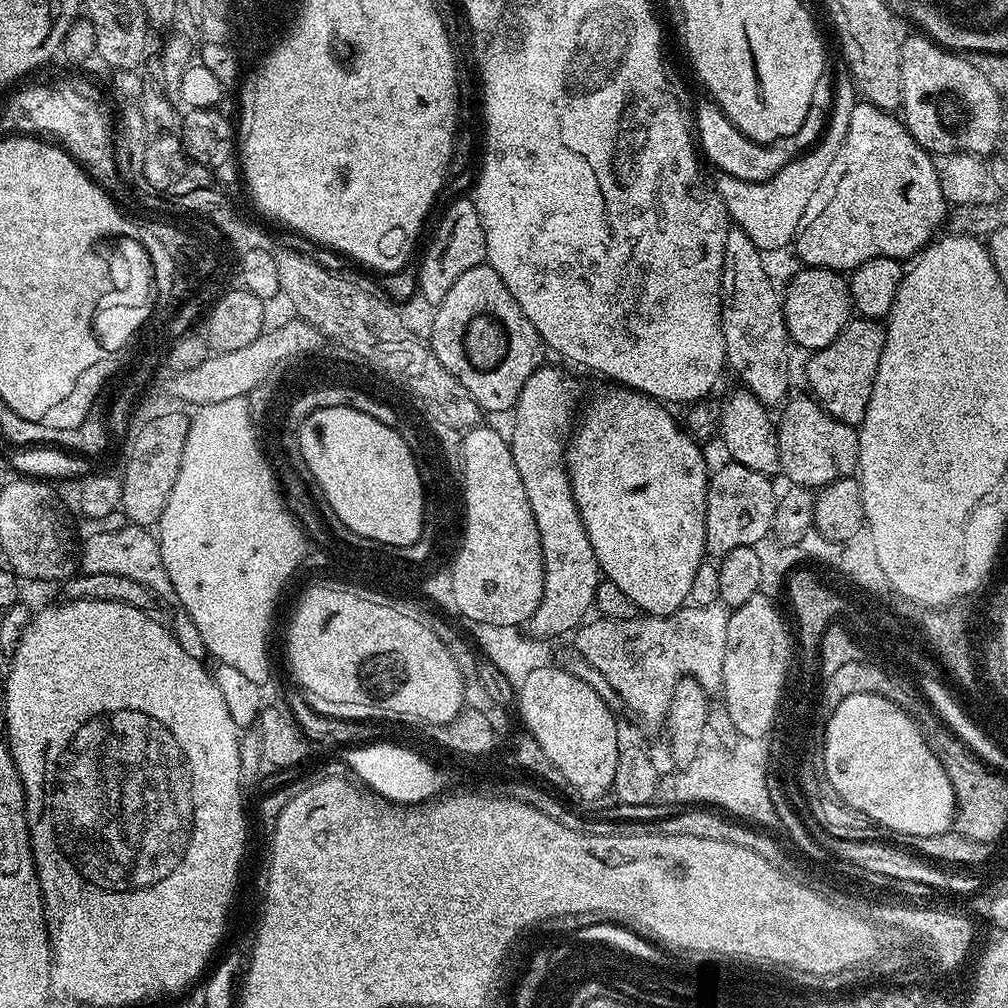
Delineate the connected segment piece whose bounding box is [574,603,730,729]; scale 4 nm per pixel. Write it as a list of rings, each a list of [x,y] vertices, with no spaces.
[[[716,603],[700,607],[685,606],[668,616],[638,614],[632,620],[589,619],[575,633],[575,651],[588,660],[594,670],[600,671],[606,677],[606,681],[620,695],[625,709],[628,707],[646,727],[659,729],[664,723],[666,710],[670,710],[670,697],[674,694],[674,686],[678,686],[683,676],[693,676],[709,694],[721,691],[724,683],[722,662],[726,662],[729,615],[729,609]]]

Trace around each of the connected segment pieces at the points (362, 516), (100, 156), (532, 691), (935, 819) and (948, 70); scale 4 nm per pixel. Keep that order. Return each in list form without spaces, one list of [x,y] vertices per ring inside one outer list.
[[[334,406],[333,408],[324,408],[324,409],[318,409],[317,412],[314,412],[310,414],[309,417],[305,418],[305,421],[298,425],[298,431],[300,431],[300,441],[298,441],[298,447],[300,450],[300,455],[304,459],[306,469],[309,473],[311,473],[311,476],[316,482],[316,487],[319,489],[319,491],[322,493],[324,491],[323,499],[326,501],[328,499],[327,507],[330,509],[332,507],[332,512],[334,515],[337,516],[338,519],[341,520],[342,523],[345,524],[346,527],[349,528],[350,531],[353,532],[353,537],[360,537],[362,539],[370,539],[370,540],[376,540],[379,544],[388,544],[390,547],[404,547],[407,550],[411,549],[412,543],[419,541],[421,539],[421,532],[423,530],[423,524],[424,524],[424,506],[425,506],[425,488],[423,482],[420,480],[420,474],[419,474],[419,468],[416,465],[416,460],[413,458],[410,449],[408,448],[406,442],[399,436],[399,434],[395,431],[395,429],[391,428],[390,426],[383,425],[382,422],[378,421],[377,418],[372,418],[369,414],[364,414],[360,410],[352,409],[352,408],[346,408],[344,406]]]
[[[75,83],[65,87],[36,88],[35,91],[24,92],[24,95],[16,96],[8,108],[6,125],[8,128],[56,132],[62,138],[60,144],[87,171],[89,178],[105,190],[112,190],[115,186],[118,167],[114,155],[114,140],[108,136],[108,116],[98,101],[96,92],[89,87]]]
[[[562,666],[556,668],[529,667],[523,673],[523,680],[519,682],[520,716],[524,719],[527,735],[533,736],[546,752],[547,758],[562,772],[568,788],[588,800],[596,800],[599,796],[608,796],[614,782],[614,770],[618,767],[618,758],[622,741],[620,732],[616,729],[616,715],[608,708],[606,702],[594,692],[586,682],[574,678]]]
[[[856,693],[842,698],[829,718],[824,736],[826,774],[837,794],[861,817],[888,828],[889,833],[901,832],[915,836],[941,836],[953,827],[956,799],[946,778],[946,770],[926,748],[916,723],[894,702],[876,693]]]
[[[905,35],[900,59],[900,81],[902,82],[902,119],[911,136],[933,157],[951,156],[953,152],[966,152],[975,156],[977,151],[988,151],[996,140],[997,125],[1002,124],[1001,114],[997,111],[996,96],[992,89],[996,86],[991,75],[976,75],[972,68],[953,60],[955,51],[942,47],[927,35]]]

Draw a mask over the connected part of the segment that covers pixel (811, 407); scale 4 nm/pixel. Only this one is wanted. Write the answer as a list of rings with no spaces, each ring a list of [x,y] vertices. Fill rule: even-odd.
[[[793,395],[783,405],[784,417],[778,420],[778,435],[780,437],[780,472],[785,476],[789,485],[795,480],[806,484],[819,483],[821,480],[830,480],[834,476],[841,476],[851,471],[856,457],[856,438],[848,431],[848,424],[832,424],[827,418],[827,410],[817,404],[811,395]]]

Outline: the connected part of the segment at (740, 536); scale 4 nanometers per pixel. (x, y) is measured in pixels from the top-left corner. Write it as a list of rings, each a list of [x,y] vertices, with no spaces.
[[[724,462],[717,472],[715,469],[709,475],[704,546],[711,555],[713,552],[713,557],[730,554],[730,550],[738,550],[738,546],[753,546],[773,531],[778,489],[772,483],[758,470],[735,462]]]

